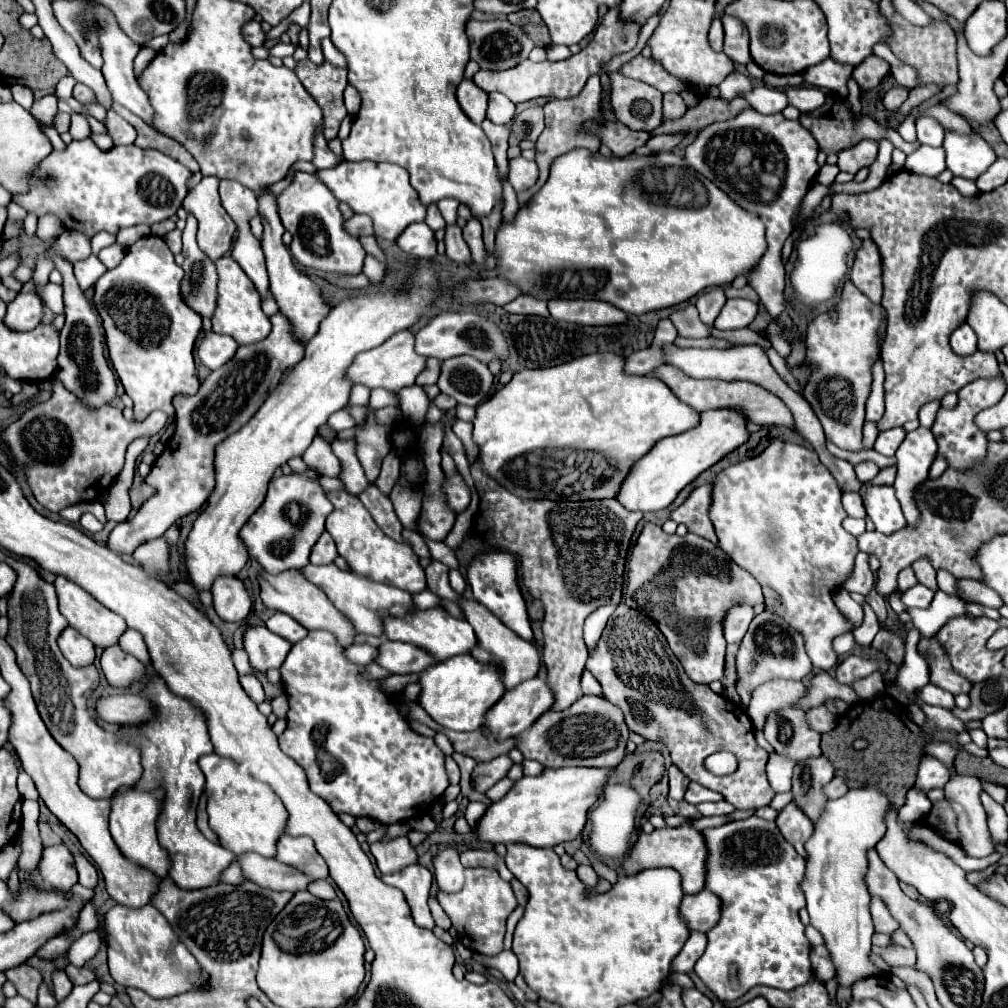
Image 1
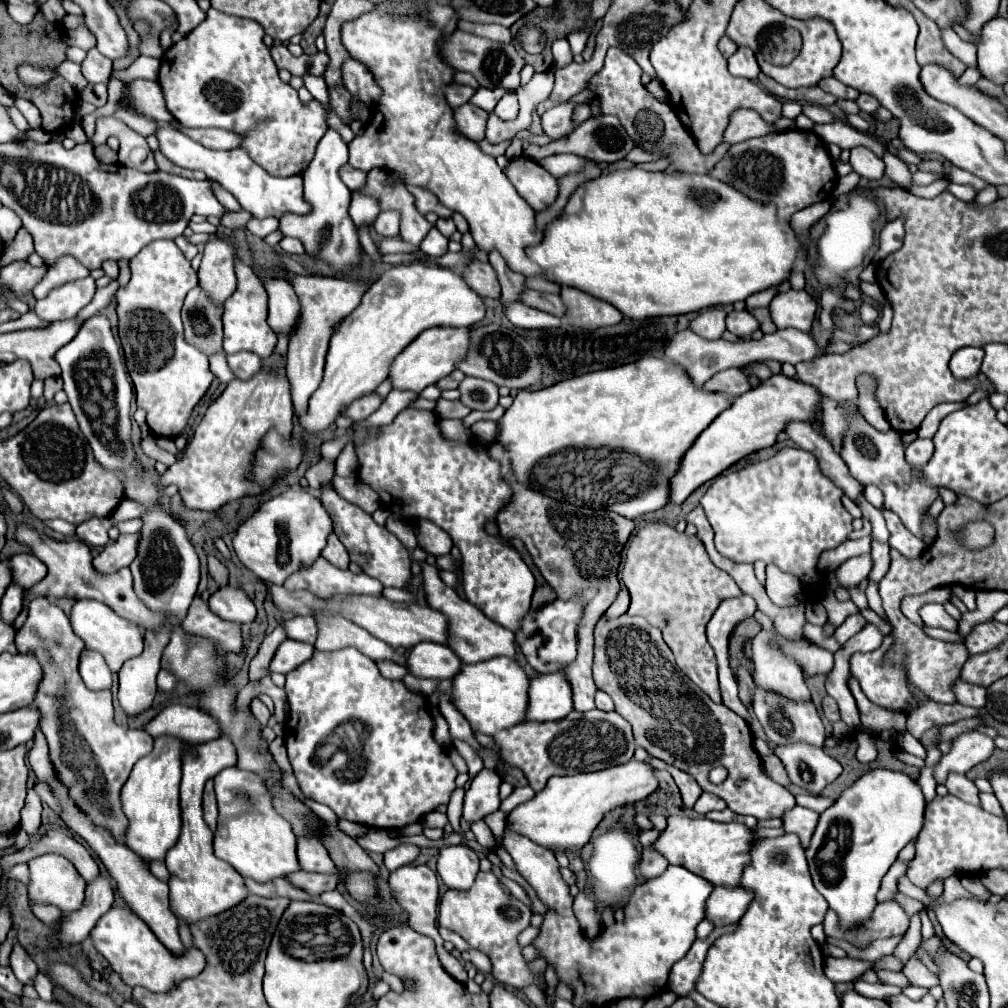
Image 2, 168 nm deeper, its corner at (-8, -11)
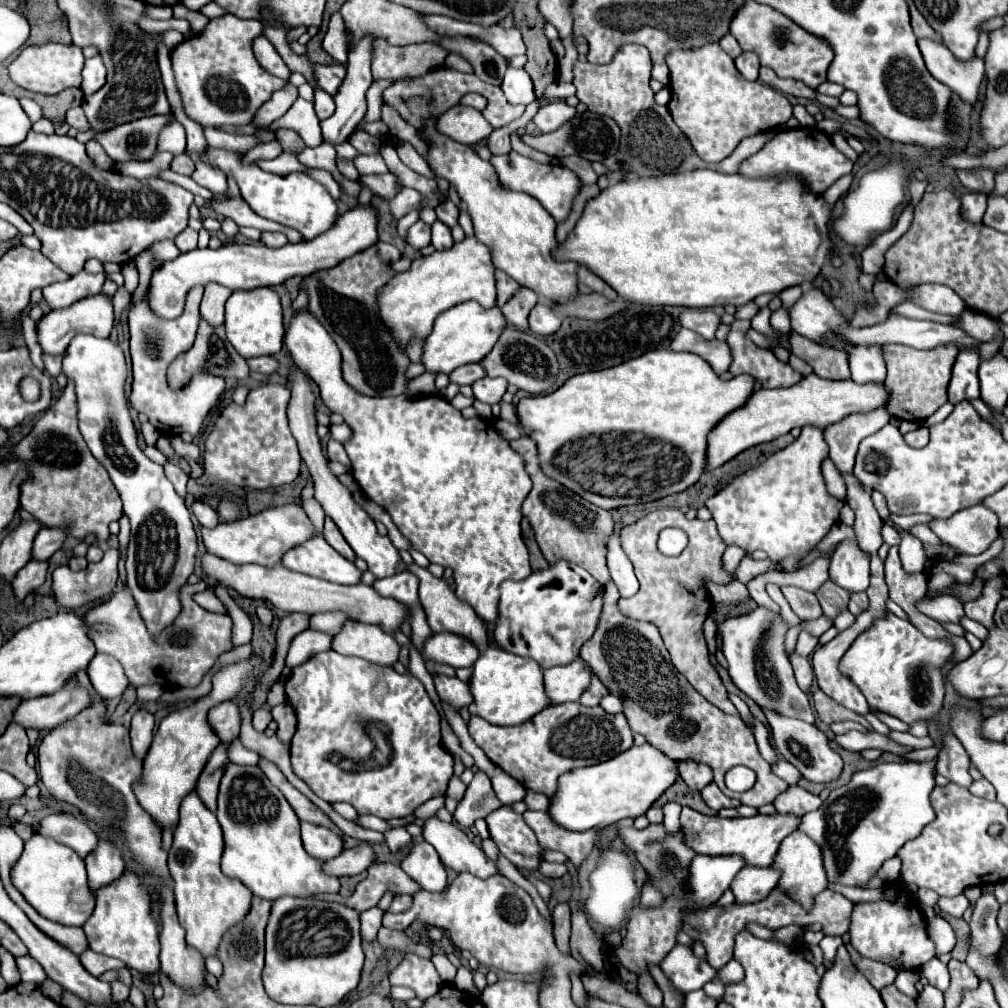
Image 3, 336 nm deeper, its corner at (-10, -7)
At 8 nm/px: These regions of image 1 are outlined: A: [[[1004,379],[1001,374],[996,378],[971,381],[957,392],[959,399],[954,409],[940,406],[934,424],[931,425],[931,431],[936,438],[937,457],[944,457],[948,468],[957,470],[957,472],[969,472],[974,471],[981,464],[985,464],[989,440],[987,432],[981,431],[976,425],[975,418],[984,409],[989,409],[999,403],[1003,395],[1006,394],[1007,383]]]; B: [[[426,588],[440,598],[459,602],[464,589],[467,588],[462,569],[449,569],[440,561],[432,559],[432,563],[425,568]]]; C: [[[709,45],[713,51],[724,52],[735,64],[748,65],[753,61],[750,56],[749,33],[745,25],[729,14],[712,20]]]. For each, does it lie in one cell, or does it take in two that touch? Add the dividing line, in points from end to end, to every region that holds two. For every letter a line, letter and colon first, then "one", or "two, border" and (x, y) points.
A: one
B: two, border (449, 569), (447, 573), (449, 586), (460, 595)
C: two, border (721, 17), (722, 34), (723, 51)

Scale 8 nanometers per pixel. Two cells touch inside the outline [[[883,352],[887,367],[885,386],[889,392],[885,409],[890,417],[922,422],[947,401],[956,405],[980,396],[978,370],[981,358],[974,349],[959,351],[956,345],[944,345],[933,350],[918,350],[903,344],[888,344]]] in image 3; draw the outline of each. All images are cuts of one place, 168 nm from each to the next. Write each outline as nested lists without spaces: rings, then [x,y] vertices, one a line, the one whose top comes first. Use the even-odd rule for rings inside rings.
[[[888,344],[883,347],[887,367],[885,386],[889,392],[886,410],[890,417],[902,421],[926,420],[948,400],[948,383],[959,349],[956,345],[944,345],[933,350],[918,350],[903,344]]]
[[[974,349],[959,351],[952,368],[950,383],[948,383],[948,402],[956,405],[962,400],[970,401],[980,396],[978,377],[980,362],[978,351]]]

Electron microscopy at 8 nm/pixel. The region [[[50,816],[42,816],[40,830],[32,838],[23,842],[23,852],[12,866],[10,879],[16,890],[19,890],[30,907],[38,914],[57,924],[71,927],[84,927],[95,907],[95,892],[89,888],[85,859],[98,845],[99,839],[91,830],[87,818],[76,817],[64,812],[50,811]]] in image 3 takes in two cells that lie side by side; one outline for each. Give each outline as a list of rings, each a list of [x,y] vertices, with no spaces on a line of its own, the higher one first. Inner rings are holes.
[[[50,811],[50,816],[42,816],[39,834],[52,837],[59,844],[69,846],[80,856],[86,859],[90,852],[98,845],[99,839],[91,830],[87,818],[76,817],[64,812]]]
[[[34,832],[32,838],[23,842],[23,852],[12,866],[10,879],[16,890],[19,890],[30,907],[38,914],[57,924],[71,927],[84,927],[84,923],[90,919],[95,907],[95,892],[89,888],[85,859],[80,858],[72,848],[59,844],[52,837],[42,836]]]

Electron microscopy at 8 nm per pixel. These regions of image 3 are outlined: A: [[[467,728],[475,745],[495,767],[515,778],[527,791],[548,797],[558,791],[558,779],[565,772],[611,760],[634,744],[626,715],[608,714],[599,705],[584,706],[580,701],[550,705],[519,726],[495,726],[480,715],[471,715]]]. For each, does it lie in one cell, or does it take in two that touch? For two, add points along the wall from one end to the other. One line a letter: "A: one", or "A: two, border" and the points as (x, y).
A: one

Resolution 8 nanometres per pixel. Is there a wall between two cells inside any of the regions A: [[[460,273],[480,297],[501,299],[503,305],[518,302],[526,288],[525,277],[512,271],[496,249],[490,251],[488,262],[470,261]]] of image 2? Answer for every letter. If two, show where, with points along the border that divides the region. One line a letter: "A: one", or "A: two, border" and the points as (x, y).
A: two, border (488, 261), (494, 269), (501, 298)

